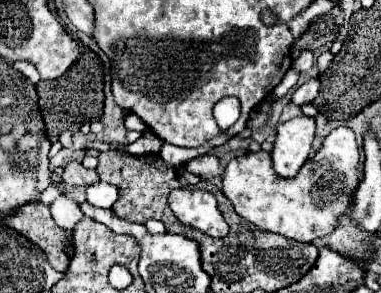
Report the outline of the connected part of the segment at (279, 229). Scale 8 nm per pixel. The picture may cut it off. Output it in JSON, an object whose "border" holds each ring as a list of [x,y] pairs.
{"border":[[[335,129],[329,137],[325,137],[321,149],[309,157],[291,179],[275,175],[273,161],[267,151],[245,153],[231,159],[223,171],[223,193],[231,199],[235,211],[257,227],[301,243],[311,243],[317,237],[329,235],[337,227],[339,217],[353,203],[353,195],[359,187],[357,167],[359,147],[355,139],[345,139],[345,133]]]}

